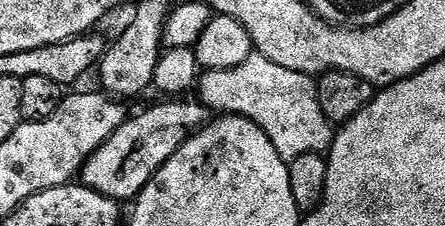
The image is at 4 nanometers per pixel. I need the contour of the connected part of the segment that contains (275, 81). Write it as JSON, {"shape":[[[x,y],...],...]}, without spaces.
{"shape":[[[252,52],[249,59],[239,68],[230,69],[227,72],[204,72],[197,82],[198,100],[202,102],[208,110],[212,109],[215,115],[234,115],[236,117],[247,117],[265,135],[269,135],[269,143],[277,151],[277,155],[290,163],[296,161],[301,155],[310,153],[326,154],[330,150],[333,140],[333,125],[327,120],[327,116],[321,111],[319,106],[319,95],[317,85],[310,77],[293,71],[285,71],[275,63],[269,63],[260,53]]]}

